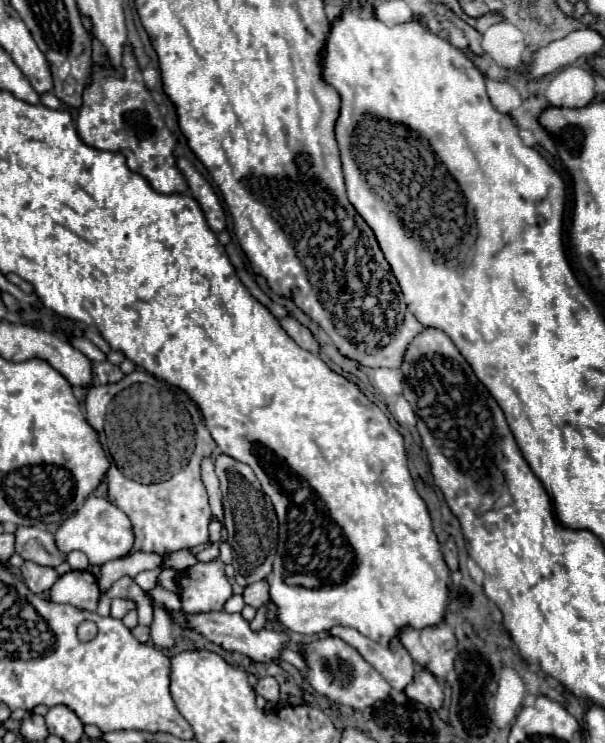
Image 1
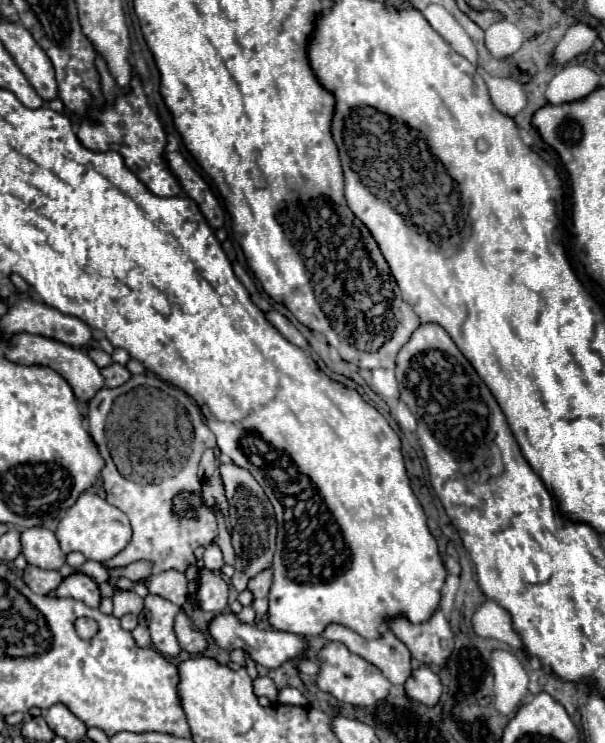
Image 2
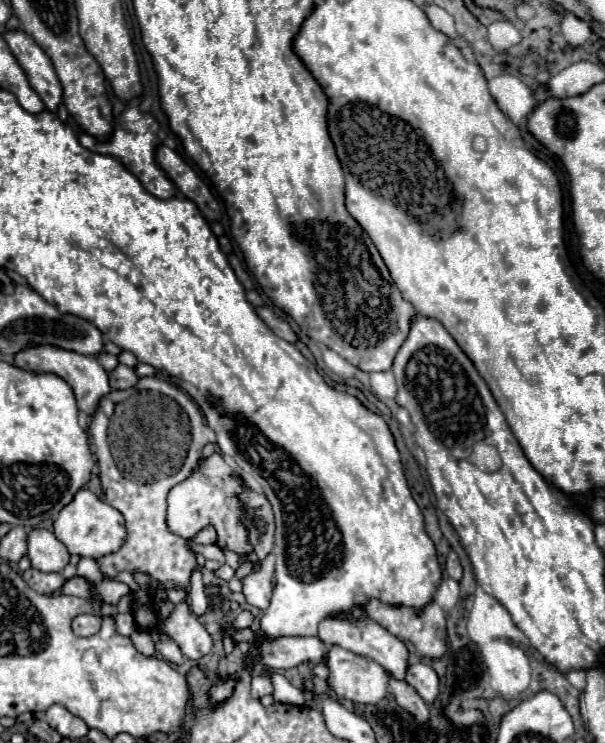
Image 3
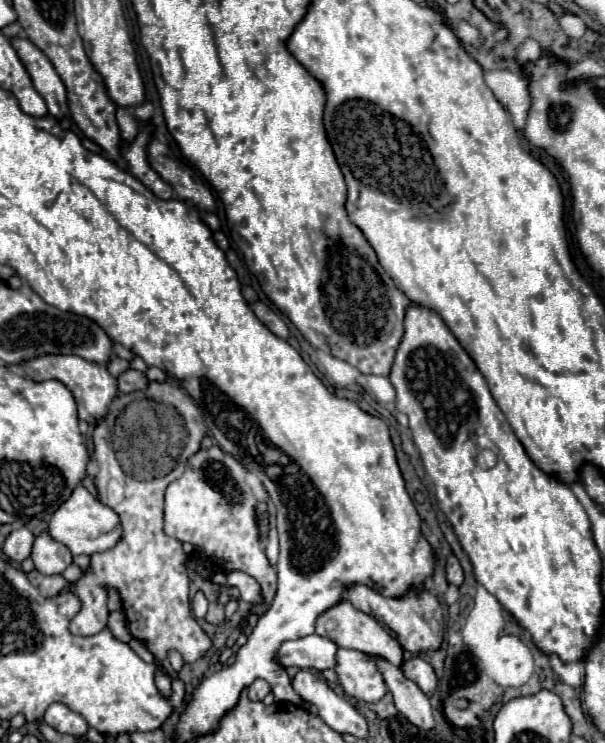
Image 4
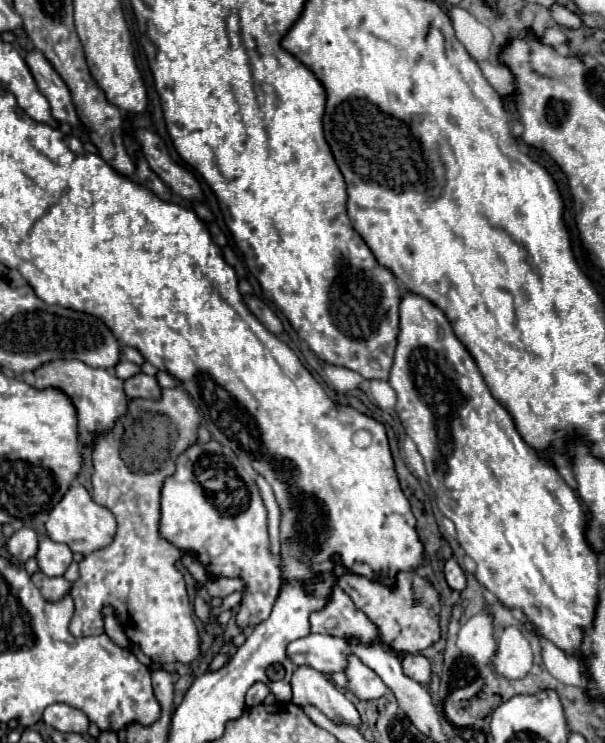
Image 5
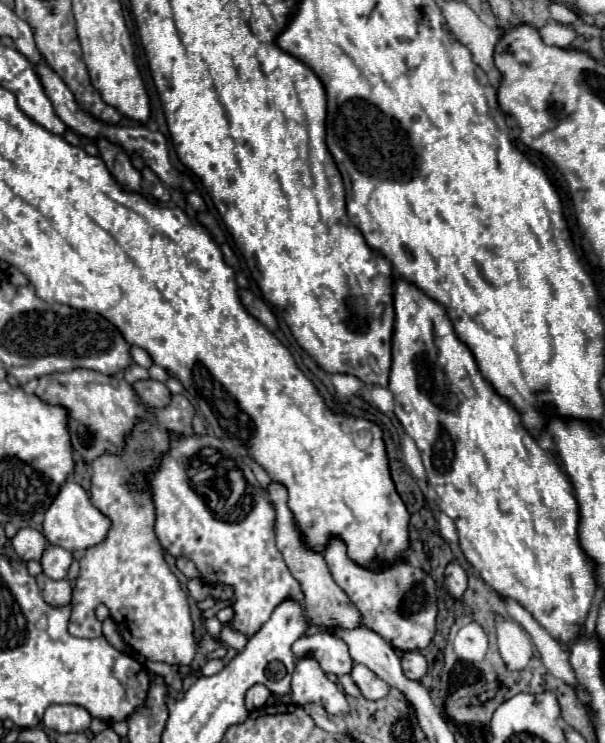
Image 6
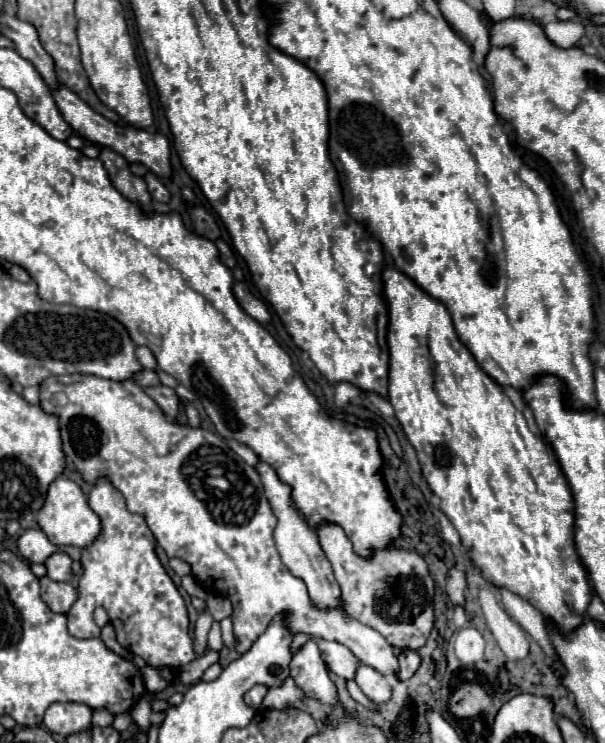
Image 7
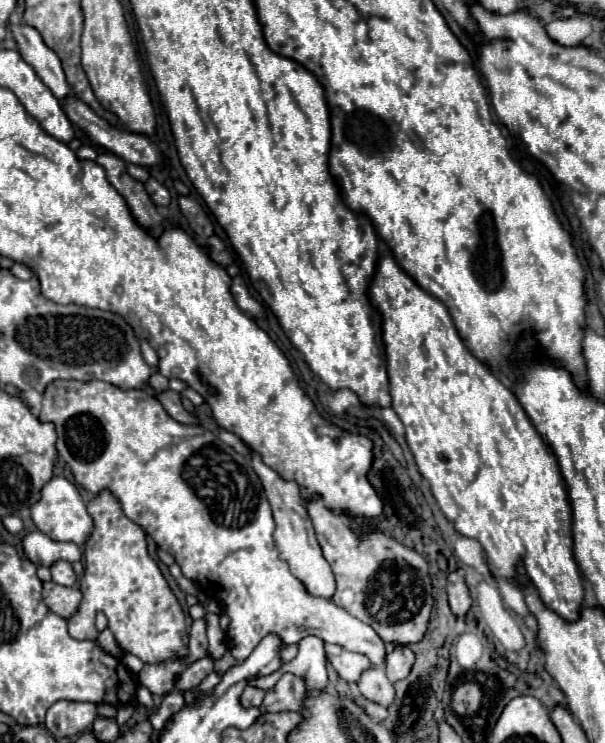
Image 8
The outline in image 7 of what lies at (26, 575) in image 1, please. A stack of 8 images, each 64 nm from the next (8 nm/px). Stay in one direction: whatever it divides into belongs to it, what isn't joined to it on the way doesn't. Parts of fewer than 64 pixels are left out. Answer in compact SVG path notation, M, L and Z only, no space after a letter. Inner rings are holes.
M46 580L42 584L42 600L48 604L48 608L52 612L68 614L72 604L78 600L78 592L76 592L76 588L72 584Z

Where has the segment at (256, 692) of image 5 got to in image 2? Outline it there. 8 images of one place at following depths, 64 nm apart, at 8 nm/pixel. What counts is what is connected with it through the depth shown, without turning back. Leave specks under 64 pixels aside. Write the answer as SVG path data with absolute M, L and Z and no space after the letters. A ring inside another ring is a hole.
M258 676L254 680L254 694L256 696L266 696L266 698L270 698L270 702L276 702L278 688L276 688L276 684L268 676Z

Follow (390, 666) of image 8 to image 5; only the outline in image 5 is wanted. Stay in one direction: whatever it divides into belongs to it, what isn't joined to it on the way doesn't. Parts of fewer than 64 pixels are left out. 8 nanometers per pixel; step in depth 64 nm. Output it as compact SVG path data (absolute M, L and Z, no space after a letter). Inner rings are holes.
M406 654L402 658L402 668L404 674L416 682L424 686L430 682L430 662L422 654Z

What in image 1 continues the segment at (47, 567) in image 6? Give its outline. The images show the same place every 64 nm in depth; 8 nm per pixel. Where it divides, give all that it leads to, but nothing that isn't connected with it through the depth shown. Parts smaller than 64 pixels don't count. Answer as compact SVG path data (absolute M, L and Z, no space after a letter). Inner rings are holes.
M36 526L16 530L16 552L24 560L50 568L56 568L66 560L66 554L58 550L54 536L48 530L40 530Z

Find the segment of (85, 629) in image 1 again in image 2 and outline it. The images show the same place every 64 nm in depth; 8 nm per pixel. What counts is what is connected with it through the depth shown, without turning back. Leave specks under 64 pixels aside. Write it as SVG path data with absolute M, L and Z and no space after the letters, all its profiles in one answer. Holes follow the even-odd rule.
M78 618L74 626L76 626L78 636L84 640L96 636L96 620L92 620L92 618Z

